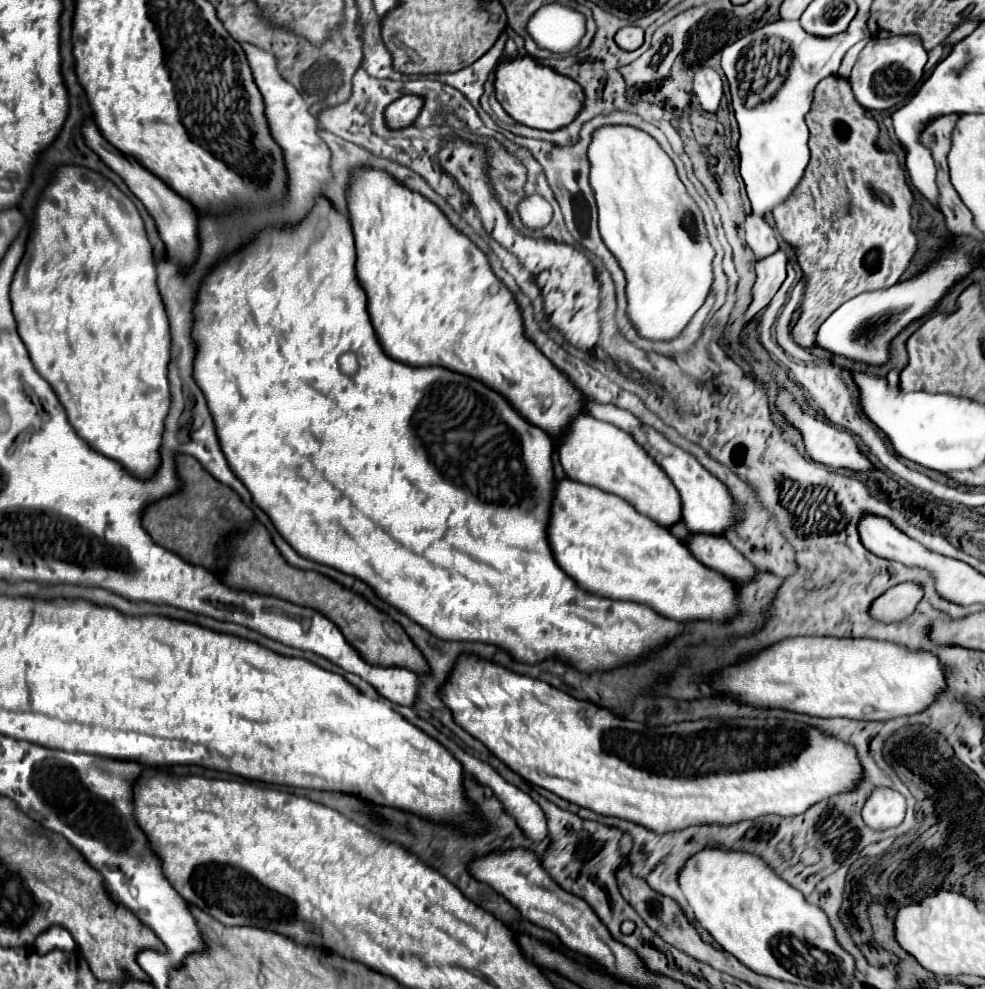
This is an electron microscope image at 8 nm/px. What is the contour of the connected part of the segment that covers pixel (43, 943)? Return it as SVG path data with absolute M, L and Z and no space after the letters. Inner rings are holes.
M50 927L37 937L34 946L36 952L41 955L54 949L72 951L76 947L72 935L68 931L64 931L62 927Z

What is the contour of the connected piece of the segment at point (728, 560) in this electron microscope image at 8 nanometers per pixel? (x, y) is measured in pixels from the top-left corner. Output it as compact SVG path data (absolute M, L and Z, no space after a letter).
M690 533L684 541L688 551L700 559L700 563L722 573L728 579L748 581L754 577L754 567L722 537L722 535L696 535Z

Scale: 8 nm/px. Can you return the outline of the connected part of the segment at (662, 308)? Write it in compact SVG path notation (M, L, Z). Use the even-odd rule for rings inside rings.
M630 125L598 127L592 133L592 141L588 145L588 161L588 181L598 205L600 237L626 273L628 317L642 337L672 339L680 335L690 317L700 309L714 281L714 249L708 241L702 213L686 193L682 181L678 179L672 159L662 151L658 141L642 129Z

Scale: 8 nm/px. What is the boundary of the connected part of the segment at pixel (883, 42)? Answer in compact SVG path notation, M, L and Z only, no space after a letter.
M898 35L888 39L872 39L860 53L852 73L850 73L850 85L856 101L870 111L884 111L900 105L910 91L918 85L924 65L928 61L928 53L922 47L922 41L918 35Z

